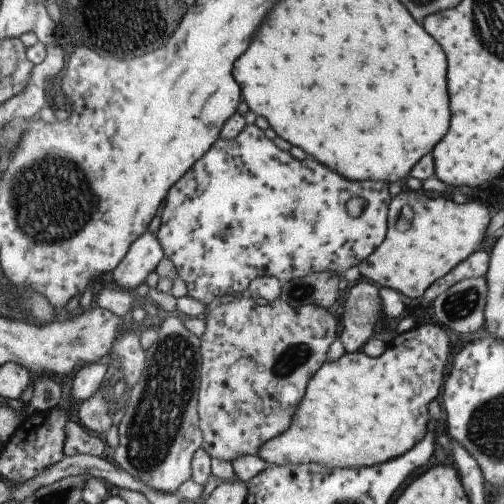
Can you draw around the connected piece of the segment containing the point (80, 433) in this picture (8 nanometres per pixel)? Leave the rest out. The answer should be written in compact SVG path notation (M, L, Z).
M69 422L65 447L66 455L93 455L100 457L104 452L106 452L106 442L100 436L92 434L82 423Z

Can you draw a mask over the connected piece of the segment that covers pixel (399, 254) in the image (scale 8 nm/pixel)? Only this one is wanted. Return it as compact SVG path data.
M417 190L414 192L401 192L391 198L391 202L389 204L388 212L387 212L387 235L386 238L382 241L382 244L376 248L376 252L374 254L370 254L368 258L365 258L359 265L359 271L361 274L361 278L368 279L369 281L373 281L377 284L378 287L388 287L389 289L395 290L404 296L408 296L408 298L420 298L424 296L424 293L437 281L440 280L443 276L446 276L447 272L450 272L455 266L458 266L460 262L462 262L466 257L470 256L473 252L478 251L480 248L480 244L482 244L482 240L486 238L486 232L488 232L488 226L490 226L491 218L490 218L490 210L482 205L479 202L467 202L458 204L452 199L448 199L444 195L436 195L434 198L428 198L426 194L424 194L423 190Z

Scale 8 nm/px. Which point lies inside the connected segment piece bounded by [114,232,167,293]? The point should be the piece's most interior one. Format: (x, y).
(146, 254)

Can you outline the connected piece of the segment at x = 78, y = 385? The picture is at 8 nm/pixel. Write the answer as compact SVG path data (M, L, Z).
M95 363L80 368L73 381L70 396L77 401L82 400L82 403L94 398L103 390L108 372L110 372L108 364Z

